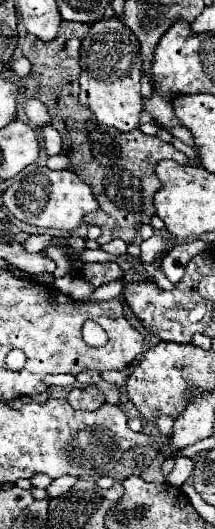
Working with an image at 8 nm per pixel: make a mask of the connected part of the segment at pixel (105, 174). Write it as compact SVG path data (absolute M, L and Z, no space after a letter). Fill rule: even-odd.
M60 23L58 39L54 43L42 43L32 35L26 37L22 53L26 53L32 63L32 71L22 79L24 95L28 99L38 99L48 107L52 115L52 127L62 135L64 155L70 157L76 175L88 183L98 199L98 209L84 217L84 223L94 223L102 229L98 243L108 243L112 239L122 239L134 243L138 237L138 227L150 223L156 215L154 195L162 187L154 173L156 163L162 159L174 159L180 165L198 165L198 161L188 159L184 153L176 151L170 143L158 137L144 135L140 129L130 133L114 131L112 127L102 127L94 115L78 101L78 75L80 75L80 43L86 37L90 25L86 23Z

